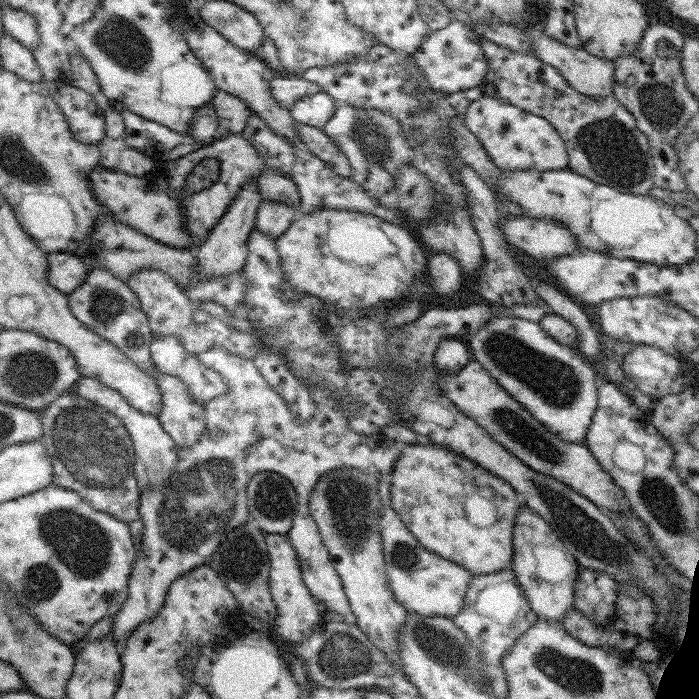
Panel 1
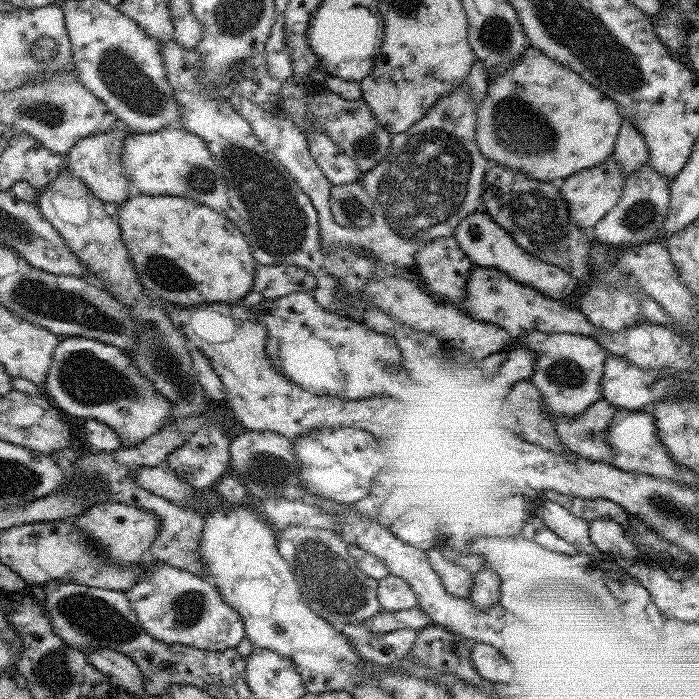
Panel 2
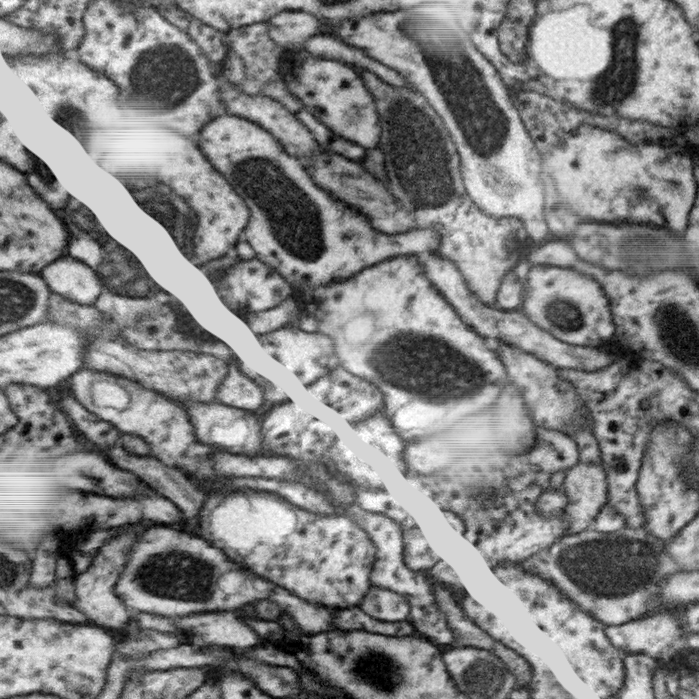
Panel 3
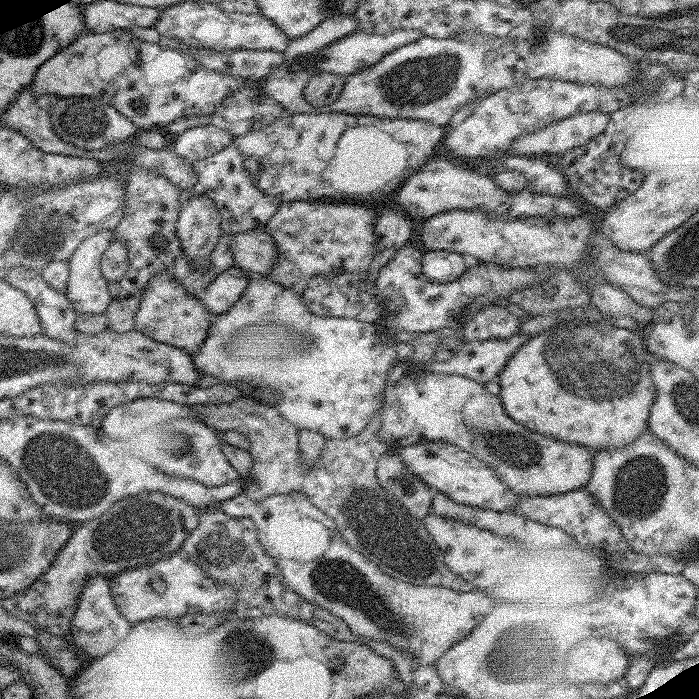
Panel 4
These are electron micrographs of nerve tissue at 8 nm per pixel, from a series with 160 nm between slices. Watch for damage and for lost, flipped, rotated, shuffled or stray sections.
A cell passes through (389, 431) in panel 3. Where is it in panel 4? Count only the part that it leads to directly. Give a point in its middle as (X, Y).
(252, 251)

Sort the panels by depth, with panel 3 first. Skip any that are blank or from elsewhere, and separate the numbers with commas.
3, 4, 1, 2

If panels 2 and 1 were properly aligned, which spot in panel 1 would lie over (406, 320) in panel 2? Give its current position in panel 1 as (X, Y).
(246, 378)

